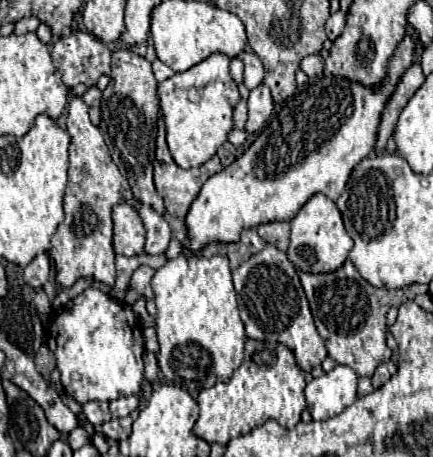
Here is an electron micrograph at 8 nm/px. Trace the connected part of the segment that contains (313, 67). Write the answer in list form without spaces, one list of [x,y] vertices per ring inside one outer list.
[[[314,54],[314,56],[306,56],[306,58],[302,60],[302,66],[300,66],[300,68],[308,74],[308,78],[322,76],[322,68],[324,68],[324,64],[322,64],[322,56],[318,56],[318,54]]]

